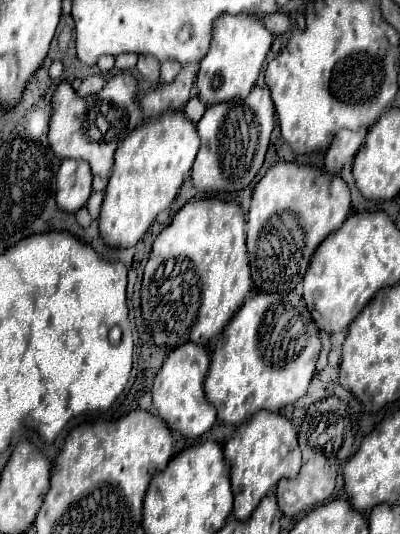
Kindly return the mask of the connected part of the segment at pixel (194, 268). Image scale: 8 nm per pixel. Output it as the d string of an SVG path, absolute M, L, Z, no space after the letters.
M201 198L187 202L171 220L171 224L155 238L151 256L143 274L141 308L145 326L149 328L157 346L173 348L183 342L207 344L213 336L221 334L223 326L243 304L251 290L251 274L247 248L245 248L245 214L237 202L219 198Z

